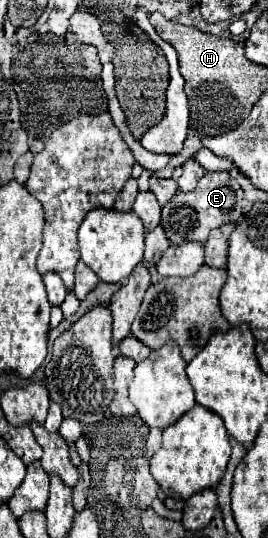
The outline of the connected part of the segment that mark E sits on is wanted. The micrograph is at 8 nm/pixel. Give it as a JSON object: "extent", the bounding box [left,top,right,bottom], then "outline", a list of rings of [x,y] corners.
{"extent":[162,172,244,244],"outline":[[[206,172],[196,190],[182,192],[162,206],[162,228],[172,244],[180,244],[182,240],[192,240],[204,244],[208,240],[210,230],[218,228],[224,222],[238,222],[242,218],[244,196],[238,182],[230,176],[230,172]]]}

